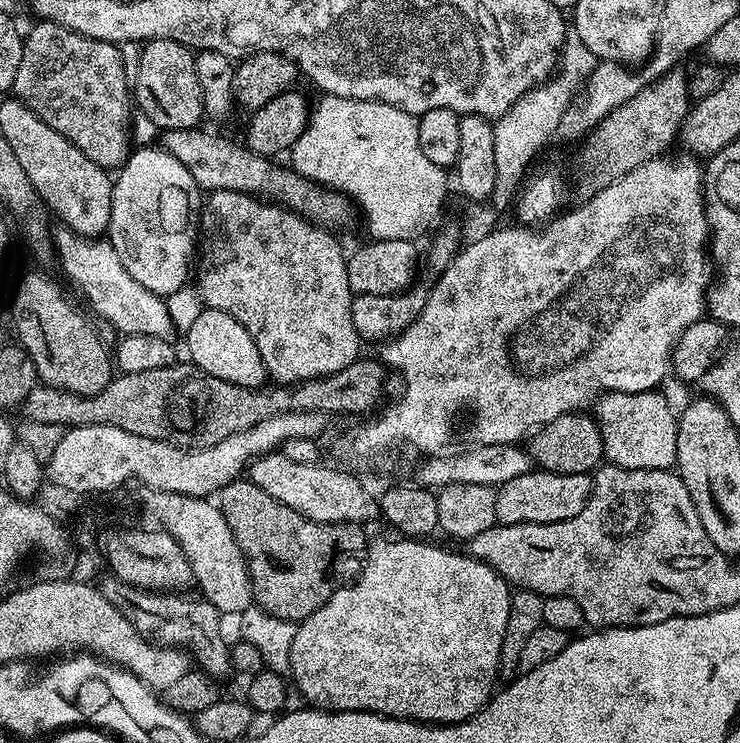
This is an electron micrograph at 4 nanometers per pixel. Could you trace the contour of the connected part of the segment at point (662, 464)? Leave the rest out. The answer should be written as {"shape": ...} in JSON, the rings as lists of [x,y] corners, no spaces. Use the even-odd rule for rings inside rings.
{"shape":[[[663,391],[605,392],[594,405],[594,419],[602,430],[604,460],[630,470],[668,470],[678,454],[678,416]]]}

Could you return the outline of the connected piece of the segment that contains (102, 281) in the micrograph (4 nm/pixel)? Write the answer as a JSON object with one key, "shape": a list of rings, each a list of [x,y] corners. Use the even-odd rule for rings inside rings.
{"shape":[[[60,230],[56,240],[54,236],[54,252],[55,248],[57,254],[60,255],[60,268],[68,275],[69,282],[88,299],[89,306],[102,319],[117,328],[117,333],[125,336],[146,334],[165,338],[173,335],[174,327],[165,301],[161,297],[155,296],[150,290],[146,290],[146,286],[142,286],[142,282],[134,282],[134,278],[130,278],[130,274],[122,266],[122,258],[118,258],[118,250],[114,250],[114,246],[108,243],[107,239],[77,236],[75,232]]]}

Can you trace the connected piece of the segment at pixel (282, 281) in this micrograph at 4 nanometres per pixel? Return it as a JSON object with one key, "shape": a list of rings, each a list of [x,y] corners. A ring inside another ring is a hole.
{"shape":[[[218,190],[208,192],[203,197],[200,210],[200,231],[198,233],[198,264],[200,260],[200,284],[198,291],[204,308],[213,308],[228,312],[249,331],[258,350],[265,362],[268,375],[277,385],[291,386],[300,384],[304,380],[317,380],[323,376],[334,374],[346,366],[350,366],[361,355],[362,341],[354,330],[354,318],[352,317],[352,298],[348,282],[348,261],[346,252],[340,249],[340,244],[335,240],[329,229],[322,228],[318,224],[311,224],[307,218],[292,212],[289,208],[283,208],[278,202],[269,202],[267,199],[251,196],[248,192],[235,192],[234,190]]]}

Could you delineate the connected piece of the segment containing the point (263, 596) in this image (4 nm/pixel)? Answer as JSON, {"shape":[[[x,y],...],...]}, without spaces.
{"shape":[[[247,478],[232,480],[220,489],[218,507],[248,564],[254,604],[274,618],[299,622],[314,614],[333,594],[328,567],[336,552],[363,553],[366,548],[361,525],[314,522],[282,506]]]}

